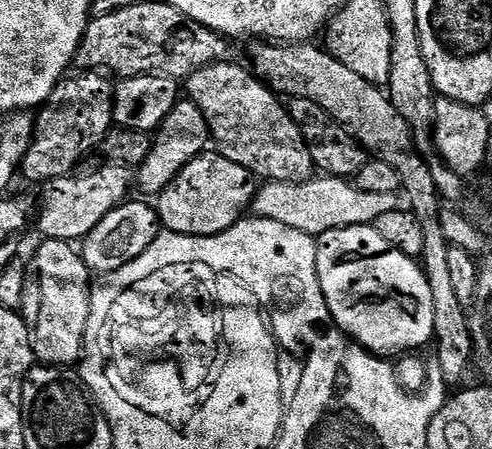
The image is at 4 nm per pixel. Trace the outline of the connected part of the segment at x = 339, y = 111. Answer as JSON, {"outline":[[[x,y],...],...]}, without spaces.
{"outline":[[[255,42],[250,45],[251,61],[250,67],[256,76],[271,89],[272,92],[283,98],[294,98],[297,100],[308,100],[317,102],[321,110],[328,112],[333,119],[344,128],[348,128],[359,140],[359,143],[367,149],[372,157],[389,162],[393,170],[397,170],[397,178],[403,183],[402,191],[407,192],[409,210],[421,222],[421,230],[425,230],[425,250],[421,257],[421,267],[429,282],[429,291],[433,294],[433,349],[435,356],[439,359],[438,371],[443,373],[444,380],[448,385],[455,386],[458,380],[467,376],[467,371],[472,371],[475,359],[475,340],[471,337],[471,316],[466,312],[465,302],[457,298],[455,287],[449,270],[449,250],[452,245],[447,243],[445,230],[439,221],[441,211],[441,197],[437,186],[433,182],[433,174],[429,170],[424,156],[418,152],[415,146],[415,139],[401,114],[397,114],[397,106],[393,106],[390,95],[380,85],[365,82],[361,74],[349,70],[349,66],[341,66],[337,58],[333,58],[322,47],[314,48],[316,45],[311,42],[302,44],[280,44],[278,42]]]}

